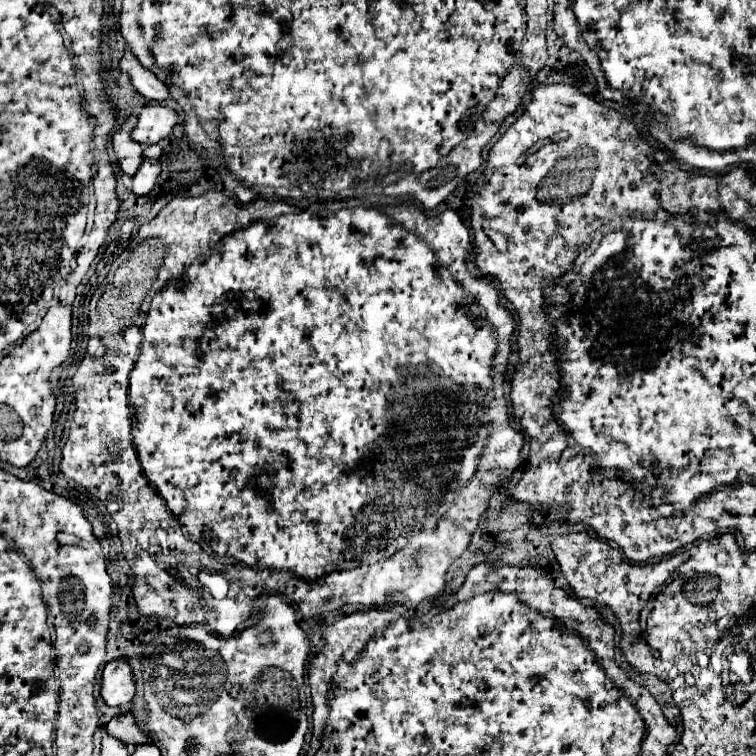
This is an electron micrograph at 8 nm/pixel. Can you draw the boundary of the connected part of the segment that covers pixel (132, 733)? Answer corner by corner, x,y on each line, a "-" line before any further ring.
123,709
119,715
115,715
109,725
105,727
109,735
125,741
127,745
135,747
135,745
143,745
143,743
149,743
149,735
143,733
139,727
137,727
137,721
133,717
133,711
129,709

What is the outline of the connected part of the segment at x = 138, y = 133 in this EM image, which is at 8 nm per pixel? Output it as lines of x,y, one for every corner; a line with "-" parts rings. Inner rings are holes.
149,105
141,111
139,123
133,129
131,137
141,145
159,143
171,135
177,121
179,121
179,115
173,109
163,105

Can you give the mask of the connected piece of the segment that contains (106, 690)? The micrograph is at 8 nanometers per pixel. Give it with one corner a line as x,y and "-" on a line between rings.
117,657
105,665
101,695
109,707
127,705
135,697
133,671
127,657

